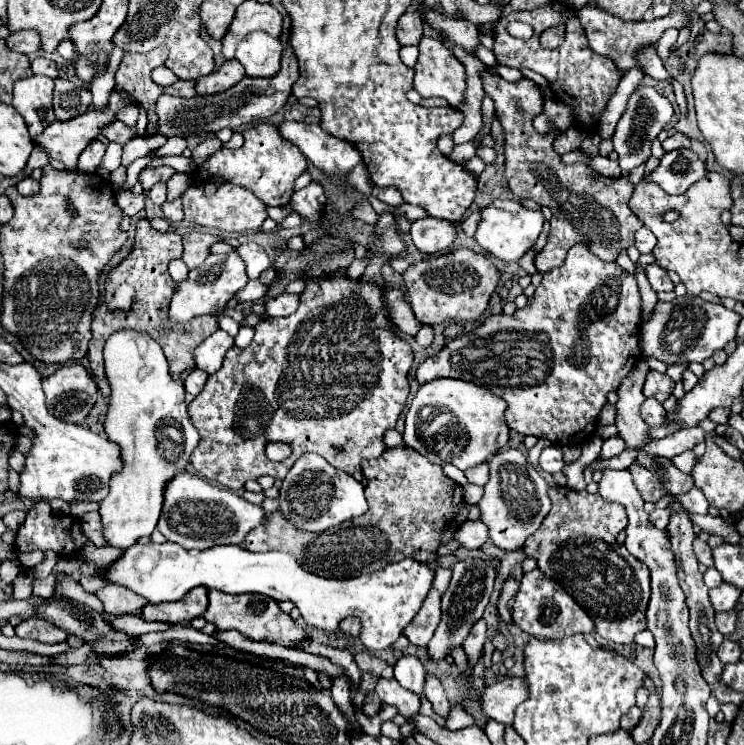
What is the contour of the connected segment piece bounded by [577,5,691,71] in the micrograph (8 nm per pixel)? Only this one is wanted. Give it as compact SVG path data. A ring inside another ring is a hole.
M581 7L579 13L577 13L585 33L587 33L587 39L589 39L589 45L595 53L601 53L601 55L607 55L609 59L615 61L615 65L623 71L631 69L637 65L637 59L639 59L639 53L645 49L645 47L657 47L659 43L659 37L669 29L669 27L675 27L675 29L683 29L689 25L689 19L691 15L685 13L683 9L679 11L673 11L669 13L667 17L663 19L655 19L655 21L621 21L617 19L615 15L609 15L607 11L599 9L599 7Z

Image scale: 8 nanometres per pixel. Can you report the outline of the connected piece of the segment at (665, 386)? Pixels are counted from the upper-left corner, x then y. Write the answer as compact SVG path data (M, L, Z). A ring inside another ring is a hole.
M649 371L647 379L645 379L645 387L643 393L645 397L653 397L659 403L663 403L671 393L673 393L673 381L665 375L665 373L657 373L657 371Z

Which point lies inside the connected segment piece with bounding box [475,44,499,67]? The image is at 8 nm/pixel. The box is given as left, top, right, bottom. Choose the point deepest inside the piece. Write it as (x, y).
(486, 56)

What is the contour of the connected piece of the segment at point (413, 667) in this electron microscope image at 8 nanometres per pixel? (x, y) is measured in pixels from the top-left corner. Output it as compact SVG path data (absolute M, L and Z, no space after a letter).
M401 655L395 661L393 669L395 669L395 679L401 683L401 687L405 687L417 695L423 693L425 669L415 655Z

